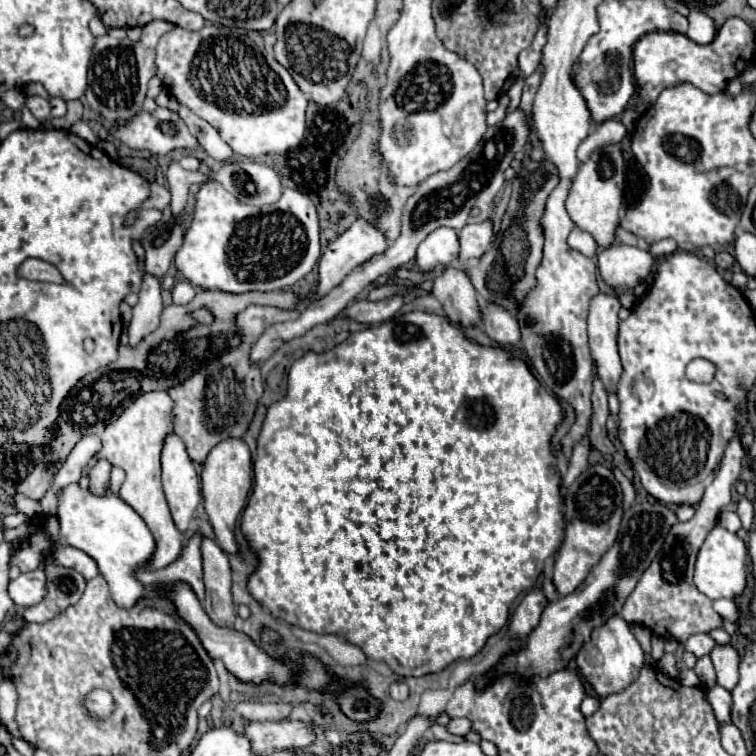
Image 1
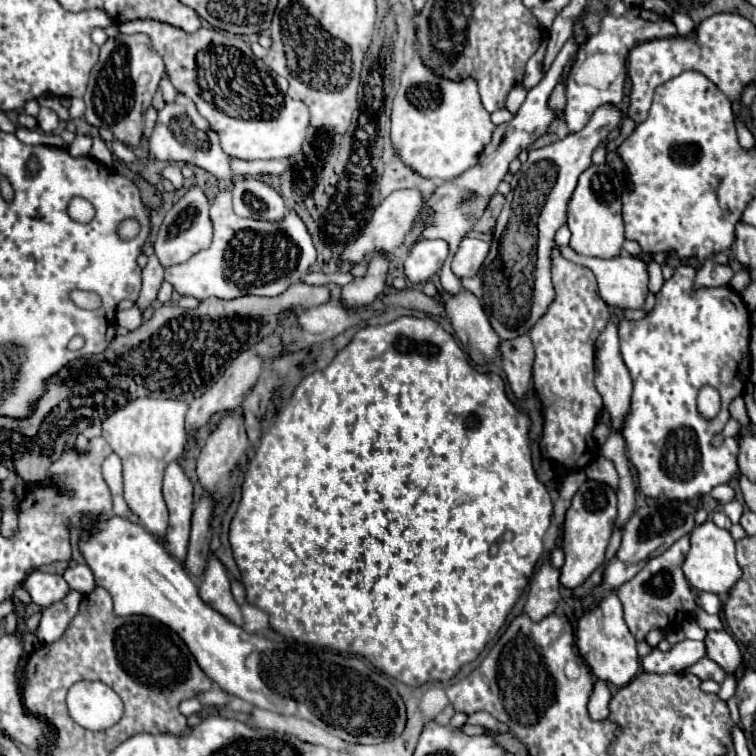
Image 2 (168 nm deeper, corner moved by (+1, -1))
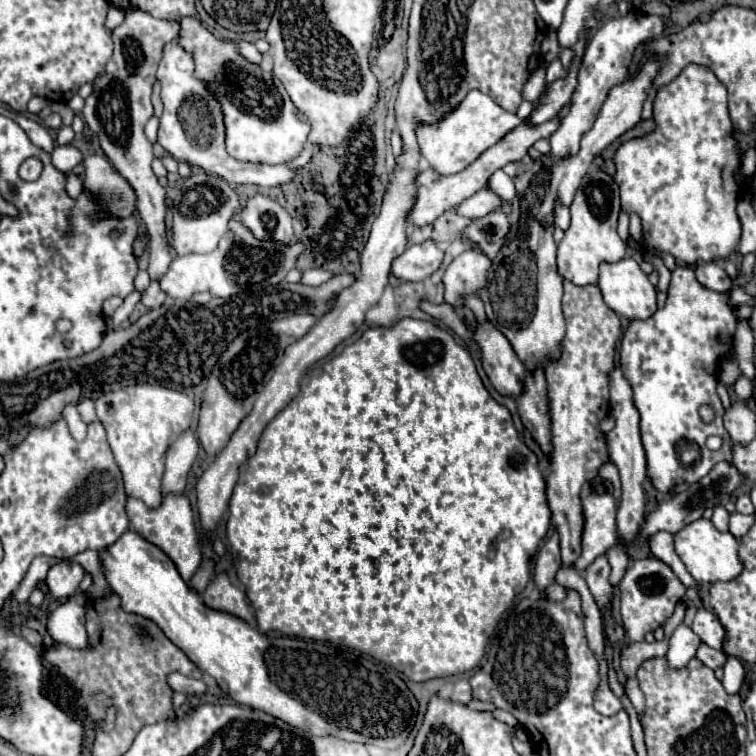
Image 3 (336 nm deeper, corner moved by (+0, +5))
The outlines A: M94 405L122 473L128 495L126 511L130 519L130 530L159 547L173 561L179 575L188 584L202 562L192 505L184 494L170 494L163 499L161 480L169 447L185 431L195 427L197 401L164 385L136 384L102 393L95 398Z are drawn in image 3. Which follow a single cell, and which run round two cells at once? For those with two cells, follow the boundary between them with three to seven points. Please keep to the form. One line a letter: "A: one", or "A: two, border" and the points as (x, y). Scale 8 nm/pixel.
A: two, border (128, 498), (139, 498), (146, 506), (151, 508), (159, 506), (163, 499)

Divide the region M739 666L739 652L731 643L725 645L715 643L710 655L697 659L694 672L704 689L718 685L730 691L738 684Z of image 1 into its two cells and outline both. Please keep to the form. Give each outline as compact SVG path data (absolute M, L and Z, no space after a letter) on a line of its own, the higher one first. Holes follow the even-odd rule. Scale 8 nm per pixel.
M715 643L712 648L710 658L716 670L716 682L718 686L722 686L727 690L733 690L738 684L740 677L740 655L739 652L729 644Z
M705 655L697 659L694 666L694 672L699 677L699 680L701 680L700 684L704 689L713 688L713 686L717 685L716 670L710 655Z

